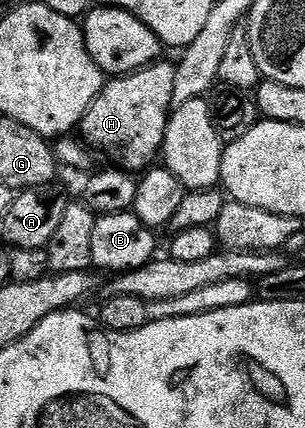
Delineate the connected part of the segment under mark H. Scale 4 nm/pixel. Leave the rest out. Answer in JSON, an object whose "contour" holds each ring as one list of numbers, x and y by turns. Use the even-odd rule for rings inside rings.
{"contour":[[160,59,125,77,108,80,93,99,81,122,81,137,92,150,104,153,108,162,128,171,146,170,156,164,163,148,167,119,173,106,175,65]]}

